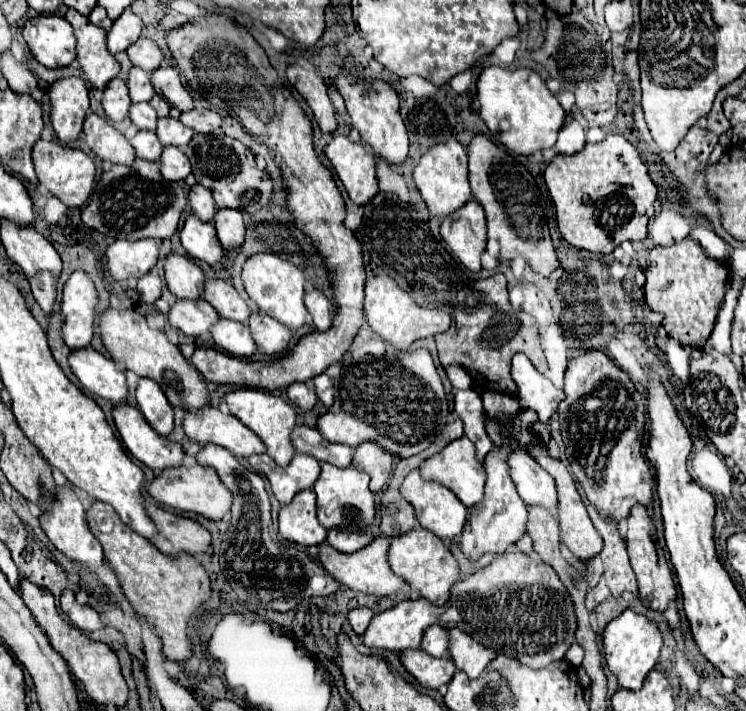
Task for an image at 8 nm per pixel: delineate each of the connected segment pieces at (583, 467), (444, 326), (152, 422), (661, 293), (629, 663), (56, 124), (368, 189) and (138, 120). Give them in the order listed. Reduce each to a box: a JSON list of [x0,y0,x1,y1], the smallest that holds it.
[[559,350,653,522],[363,276,451,350],[137,378,173,436],[645,236,729,346],[603,610,663,690],[51,76,89,144],[325,134,379,206],[129,102,157,130]]

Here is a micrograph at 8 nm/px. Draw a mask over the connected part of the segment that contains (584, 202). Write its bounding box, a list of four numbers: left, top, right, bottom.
[545,134,657,254]

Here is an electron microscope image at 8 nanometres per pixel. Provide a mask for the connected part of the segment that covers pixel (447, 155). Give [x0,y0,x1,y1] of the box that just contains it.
[413,140,471,218]

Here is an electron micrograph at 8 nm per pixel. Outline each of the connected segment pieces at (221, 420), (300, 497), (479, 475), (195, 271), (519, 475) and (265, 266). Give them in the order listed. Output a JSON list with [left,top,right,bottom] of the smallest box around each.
[[185,406,265,458],[279,490,327,546],[421,438,485,508],[165,254,205,300],[509,442,557,516],[243,254,307,330]]

